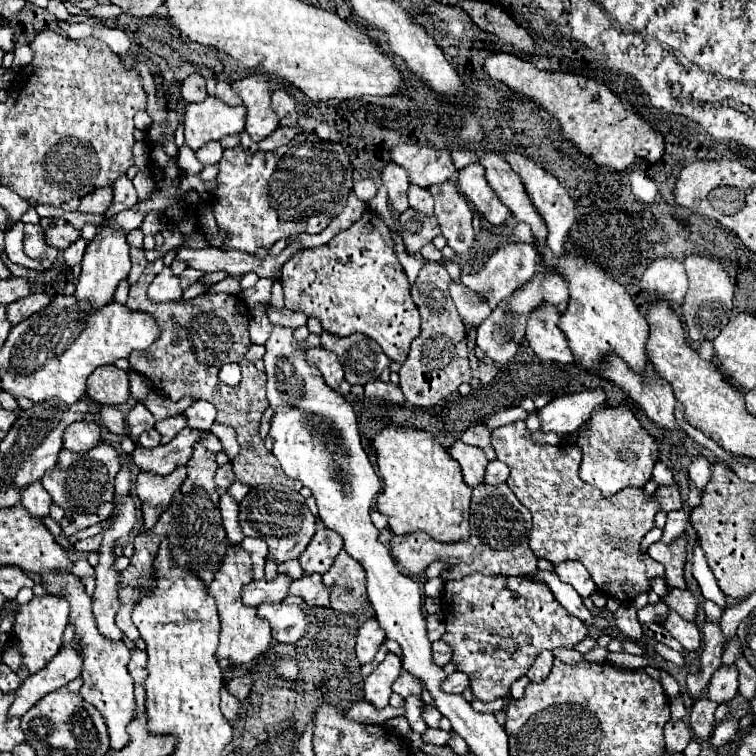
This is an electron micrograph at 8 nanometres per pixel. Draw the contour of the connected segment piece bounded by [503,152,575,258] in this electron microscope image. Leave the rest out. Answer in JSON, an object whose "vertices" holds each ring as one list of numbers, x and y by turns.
{"vertices":[[503,152,503,156,511,164,511,168,521,176,521,182,525,186,525,192,527,192,531,204,537,208,539,216,543,218,543,222,545,222,545,226,549,230,549,234,545,238,545,246,553,252,555,258,561,258,563,250,565,250,565,236,567,236,567,232,571,230,571,226,575,222,575,202,571,200,571,196,567,194,563,184,555,176,545,172,533,160,529,160,525,156,519,156,519,154,513,154,513,152]]}

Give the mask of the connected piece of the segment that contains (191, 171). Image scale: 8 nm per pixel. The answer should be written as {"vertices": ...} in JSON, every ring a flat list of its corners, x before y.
{"vertices":[[187,145,179,148,178,165,186,176,193,176,199,174,203,169,203,164,195,156,195,152]]}

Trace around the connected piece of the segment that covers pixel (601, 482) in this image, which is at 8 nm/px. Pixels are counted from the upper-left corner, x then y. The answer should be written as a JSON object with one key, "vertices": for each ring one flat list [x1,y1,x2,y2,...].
{"vertices":[[627,406,601,408,579,428,575,444,579,446,583,460,579,476,583,482,601,490,603,496,611,496,625,488,641,488,651,478,651,470,657,460,655,440,641,428,637,418]]}

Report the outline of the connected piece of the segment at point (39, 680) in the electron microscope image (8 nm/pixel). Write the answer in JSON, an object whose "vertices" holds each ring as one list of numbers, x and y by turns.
{"vertices":[[71,642,59,650,59,654,41,670,23,680,19,690,15,692,15,702,11,704,7,716,21,718,27,714,33,704,37,704,45,694,65,686,75,680,81,672,81,656,77,652,77,644]]}

